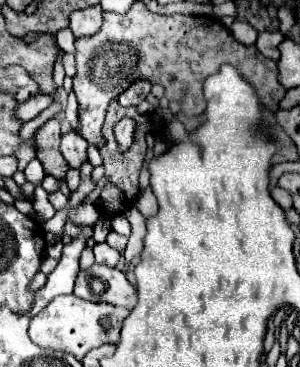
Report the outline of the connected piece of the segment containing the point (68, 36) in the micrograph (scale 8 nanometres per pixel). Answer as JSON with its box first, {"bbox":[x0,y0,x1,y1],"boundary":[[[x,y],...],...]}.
{"bbox":[56,29,76,53],"boundary":[[[64,29],[64,31],[58,31],[56,33],[56,41],[58,41],[58,45],[66,51],[66,53],[76,53],[76,47],[74,47],[74,35],[72,35],[72,31],[70,29]]]}

